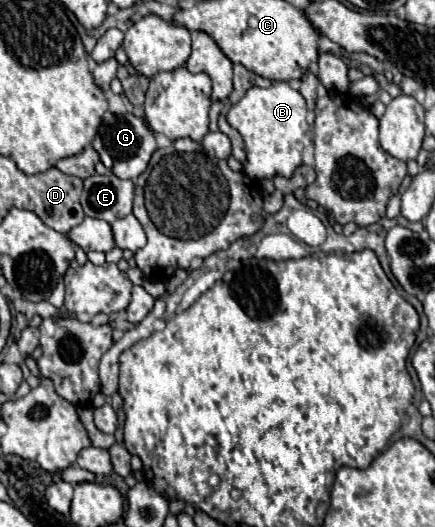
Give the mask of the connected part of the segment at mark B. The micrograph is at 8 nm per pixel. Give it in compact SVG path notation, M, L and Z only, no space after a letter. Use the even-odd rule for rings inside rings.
M273 82L269 88L249 88L247 94L229 108L227 122L243 136L247 154L243 172L249 178L293 176L293 172L303 164L303 150L313 138L307 122L305 98L287 82Z

